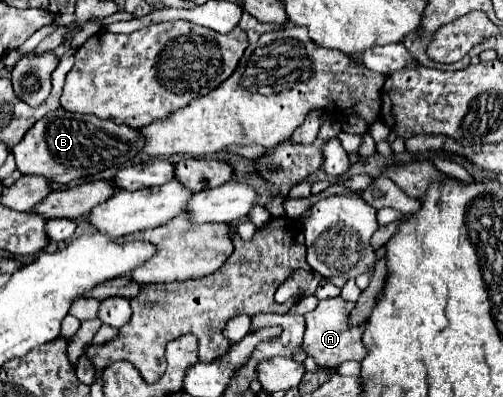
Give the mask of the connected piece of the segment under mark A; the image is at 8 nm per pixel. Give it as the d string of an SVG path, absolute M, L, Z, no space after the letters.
M333 297L333 299L325 299L319 301L319 305L305 315L307 319L307 329L305 329L305 339L303 339L303 349L307 351L307 355L315 357L319 367L339 367L345 359L363 359L363 355L367 351L363 351L363 343L361 343L361 335L363 335L363 327L349 327L347 323L347 315L351 311L353 303L345 301L343 297Z

